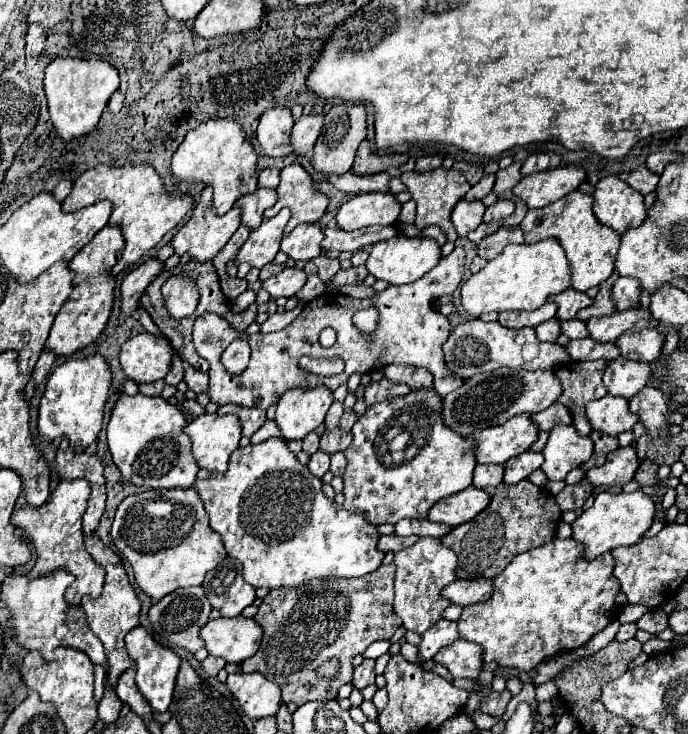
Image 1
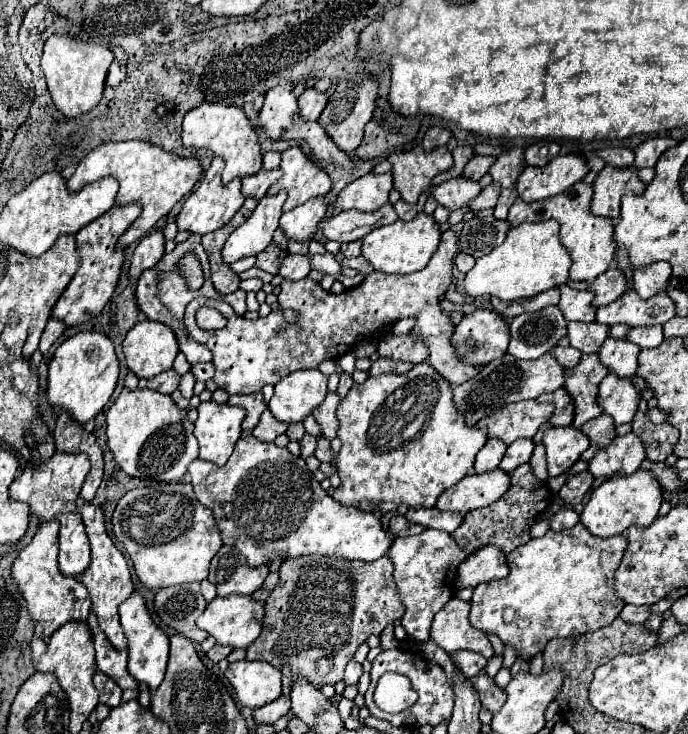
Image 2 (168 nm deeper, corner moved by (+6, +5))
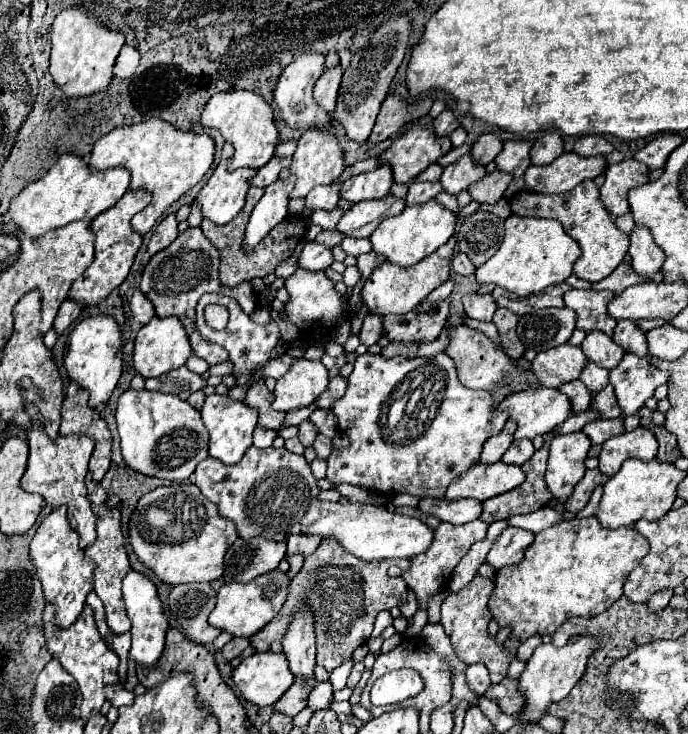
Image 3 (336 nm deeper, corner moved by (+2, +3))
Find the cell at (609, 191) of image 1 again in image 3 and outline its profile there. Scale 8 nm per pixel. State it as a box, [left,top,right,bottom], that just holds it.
[601,159,649,215]

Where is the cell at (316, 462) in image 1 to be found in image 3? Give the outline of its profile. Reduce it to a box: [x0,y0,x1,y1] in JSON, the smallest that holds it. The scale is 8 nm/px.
[299,419,317,447]

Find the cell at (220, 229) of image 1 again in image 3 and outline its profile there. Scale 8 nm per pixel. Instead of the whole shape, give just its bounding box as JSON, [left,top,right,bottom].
[195,143,257,225]

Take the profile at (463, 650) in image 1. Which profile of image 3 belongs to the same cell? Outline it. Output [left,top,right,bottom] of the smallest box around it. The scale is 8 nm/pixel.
[465,663,491,695]

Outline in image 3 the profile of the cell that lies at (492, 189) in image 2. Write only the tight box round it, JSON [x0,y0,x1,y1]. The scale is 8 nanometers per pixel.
[469,169,511,203]

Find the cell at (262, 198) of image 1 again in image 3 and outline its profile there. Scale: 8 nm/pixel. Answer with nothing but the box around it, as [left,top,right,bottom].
[249,157,287,187]

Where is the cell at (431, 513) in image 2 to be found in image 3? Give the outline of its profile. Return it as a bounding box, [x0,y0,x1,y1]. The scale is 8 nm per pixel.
[419,499,481,525]

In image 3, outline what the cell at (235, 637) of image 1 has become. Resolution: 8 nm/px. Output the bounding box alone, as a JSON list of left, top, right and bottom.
[209,569,291,637]

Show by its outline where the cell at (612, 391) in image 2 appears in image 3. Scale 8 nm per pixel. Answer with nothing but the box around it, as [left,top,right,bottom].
[611,353,669,415]

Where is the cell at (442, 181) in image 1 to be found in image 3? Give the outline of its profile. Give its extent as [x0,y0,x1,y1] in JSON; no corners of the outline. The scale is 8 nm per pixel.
[381,125,451,183]

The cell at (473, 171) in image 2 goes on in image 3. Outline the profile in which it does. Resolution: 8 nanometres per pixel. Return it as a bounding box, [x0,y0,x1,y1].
[471,133,503,165]

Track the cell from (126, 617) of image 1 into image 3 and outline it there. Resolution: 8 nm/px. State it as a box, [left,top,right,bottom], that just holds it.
[85,475,131,635]

